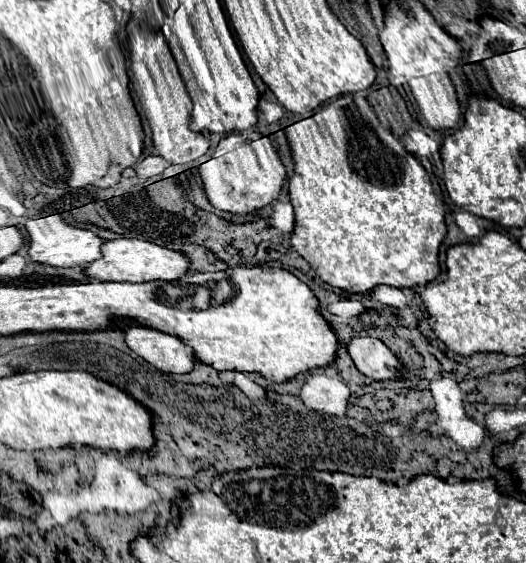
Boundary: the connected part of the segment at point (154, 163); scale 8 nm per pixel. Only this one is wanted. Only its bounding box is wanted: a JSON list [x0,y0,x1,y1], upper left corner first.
[133,155,169,179]

